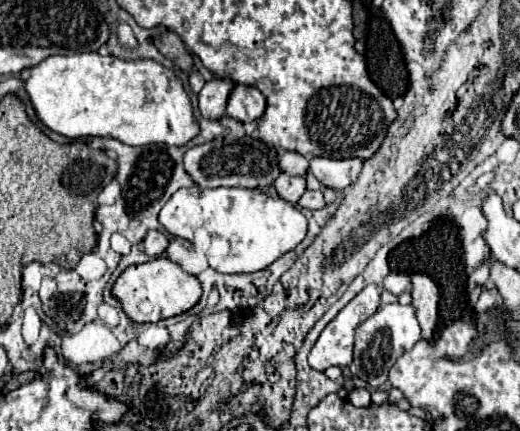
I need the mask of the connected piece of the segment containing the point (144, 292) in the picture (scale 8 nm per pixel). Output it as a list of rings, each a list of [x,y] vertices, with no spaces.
[[[159,256],[145,264],[133,264],[121,272],[111,288],[113,298],[117,298],[123,306],[123,312],[133,322],[157,322],[163,318],[171,318],[193,308],[201,298],[201,284],[195,276],[181,270],[179,264]]]

